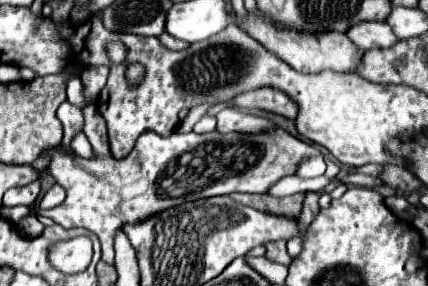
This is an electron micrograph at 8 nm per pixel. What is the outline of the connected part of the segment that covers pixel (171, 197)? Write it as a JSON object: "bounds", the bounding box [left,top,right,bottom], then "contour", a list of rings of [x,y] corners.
{"bounds":[42,104,318,265],"contour":[[[96,104],[83,109],[84,129],[88,130],[88,141],[96,151],[96,159],[82,159],[64,155],[60,149],[48,151],[52,163],[48,165],[50,175],[66,189],[66,199],[56,209],[42,213],[62,227],[84,227],[98,235],[102,243],[102,259],[114,265],[114,235],[124,223],[140,221],[158,213],[158,209],[170,209],[186,201],[196,201],[214,195],[228,193],[266,193],[266,189],[286,175],[294,175],[298,163],[304,157],[318,155],[314,145],[300,141],[284,129],[276,133],[242,135],[228,133],[180,133],[174,131],[162,137],[154,131],[144,131],[132,153],[126,159],[114,159],[108,155],[106,123]]]}

